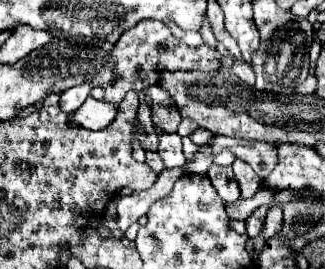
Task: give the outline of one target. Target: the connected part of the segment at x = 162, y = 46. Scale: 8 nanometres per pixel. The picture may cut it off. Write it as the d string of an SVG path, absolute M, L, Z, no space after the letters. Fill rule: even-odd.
M142 20L138 22L134 28L130 28L130 32L124 32L118 40L118 44L112 48L112 60L114 60L114 74L118 76L118 80L108 86L108 88L92 88L90 96L102 102L110 102L110 104L120 104L120 100L124 98L124 94L128 90L144 90L152 84L158 84L158 74L156 70L204 70L204 68L212 68L214 62L218 60L218 54L208 48L206 44L190 48L184 42L176 40L168 26L156 20Z

